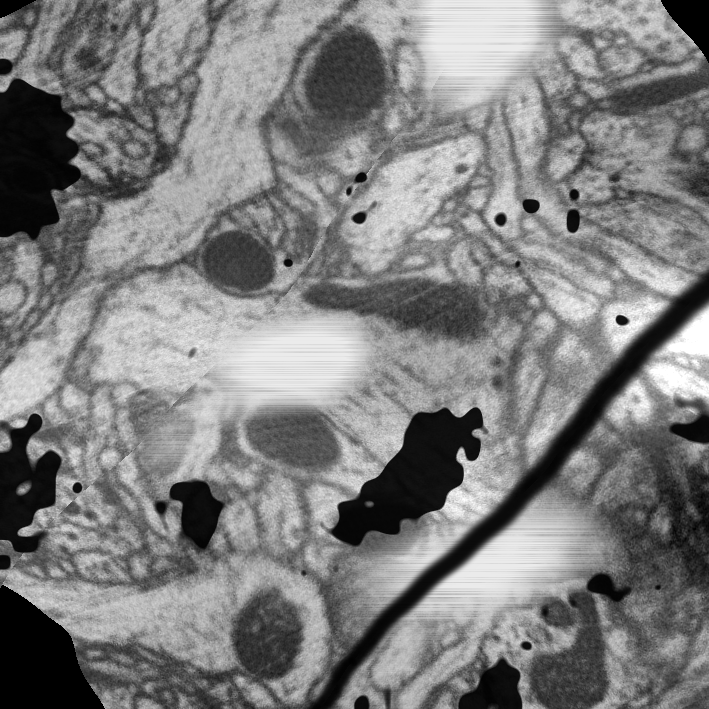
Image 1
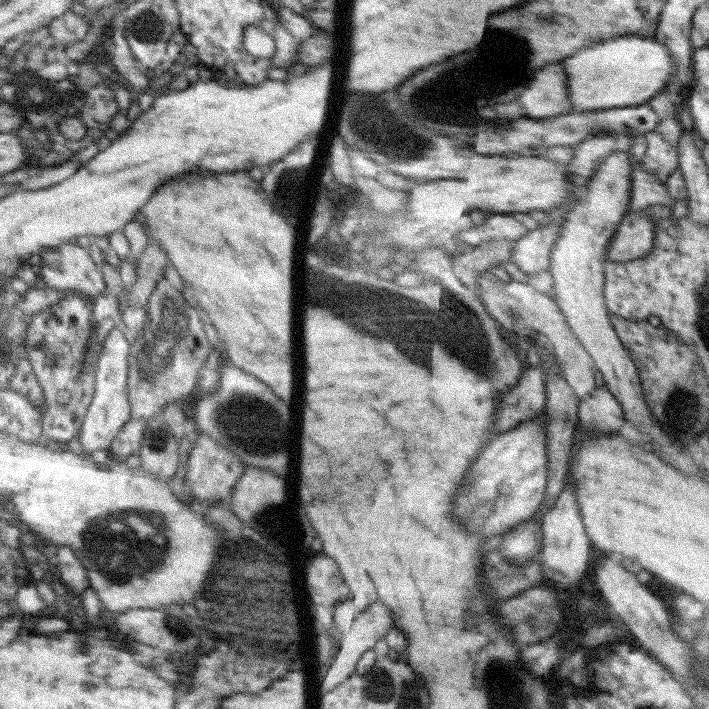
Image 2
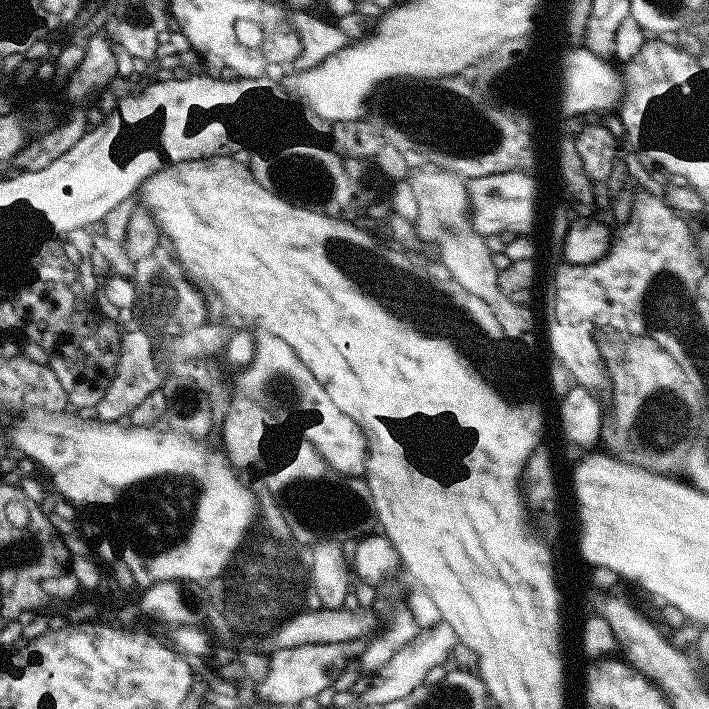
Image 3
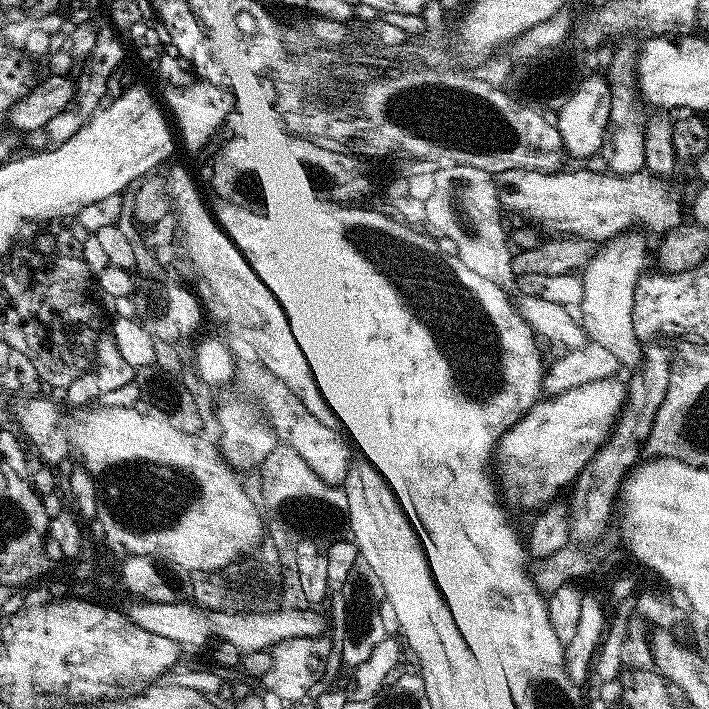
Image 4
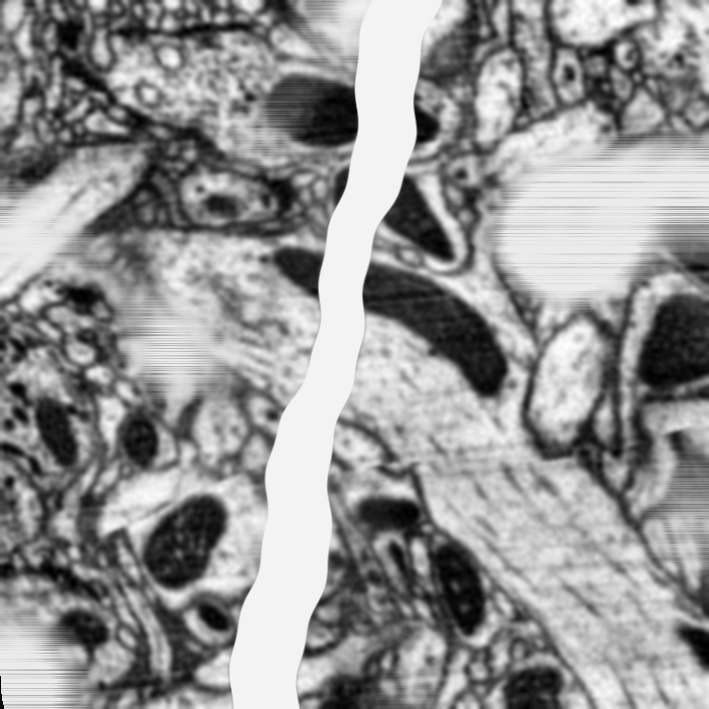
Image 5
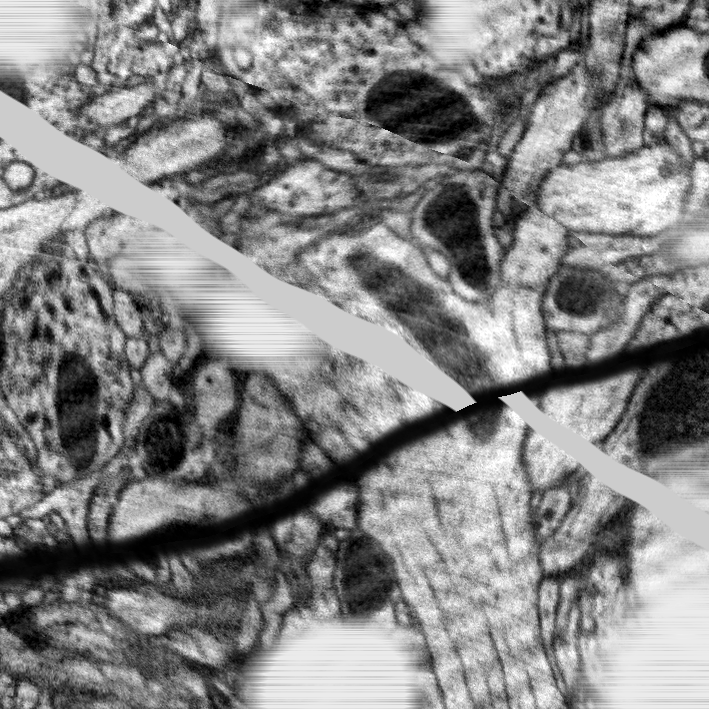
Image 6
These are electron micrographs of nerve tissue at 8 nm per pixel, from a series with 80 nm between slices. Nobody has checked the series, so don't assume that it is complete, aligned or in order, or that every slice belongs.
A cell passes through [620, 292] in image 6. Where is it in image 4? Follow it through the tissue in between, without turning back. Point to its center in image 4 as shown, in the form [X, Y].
[567, 289]

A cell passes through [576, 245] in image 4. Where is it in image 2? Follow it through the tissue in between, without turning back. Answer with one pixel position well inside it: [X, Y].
[485, 258]

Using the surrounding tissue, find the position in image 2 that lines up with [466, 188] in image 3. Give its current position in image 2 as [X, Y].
[416, 193]

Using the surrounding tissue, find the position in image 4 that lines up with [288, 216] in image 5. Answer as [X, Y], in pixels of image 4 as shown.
[375, 198]

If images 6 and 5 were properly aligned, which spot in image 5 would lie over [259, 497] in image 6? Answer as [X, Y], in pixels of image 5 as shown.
[227, 454]

